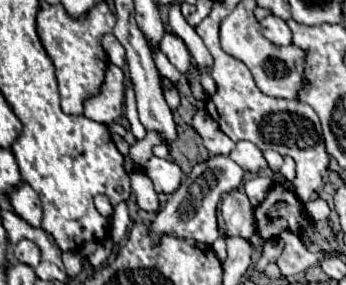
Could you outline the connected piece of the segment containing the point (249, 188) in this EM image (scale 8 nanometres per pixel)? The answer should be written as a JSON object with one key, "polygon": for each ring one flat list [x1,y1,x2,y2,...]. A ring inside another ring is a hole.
{"polygon":[[252,179,244,183,244,191,254,208,265,199,270,185,272,179]]}

